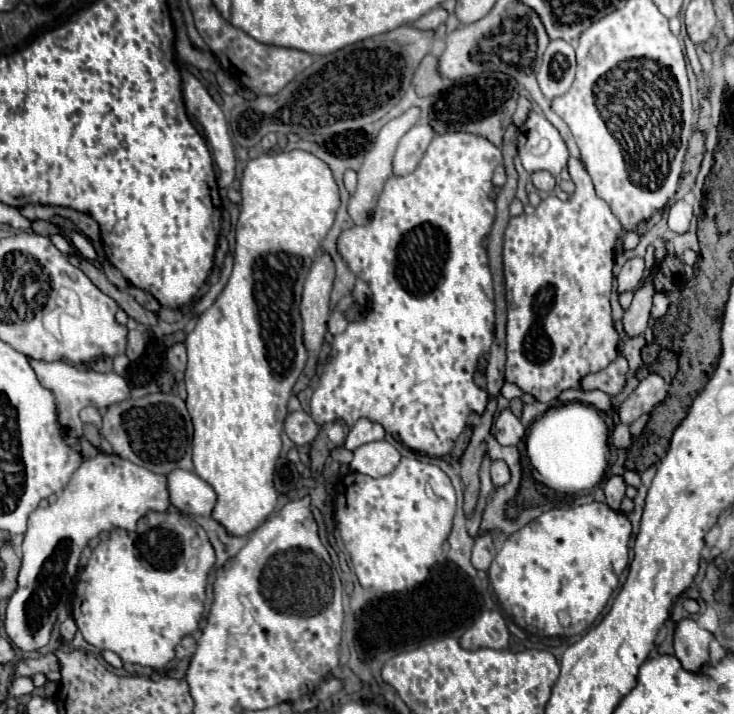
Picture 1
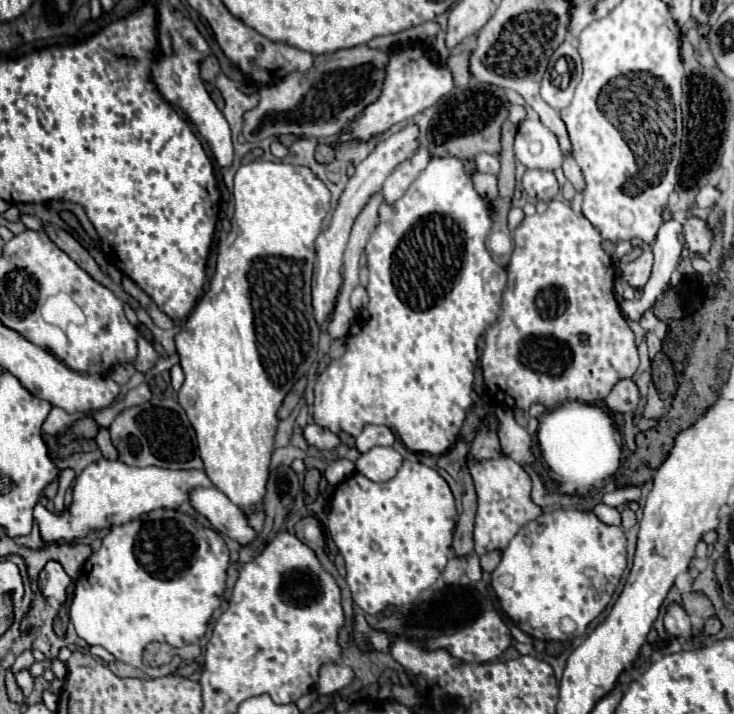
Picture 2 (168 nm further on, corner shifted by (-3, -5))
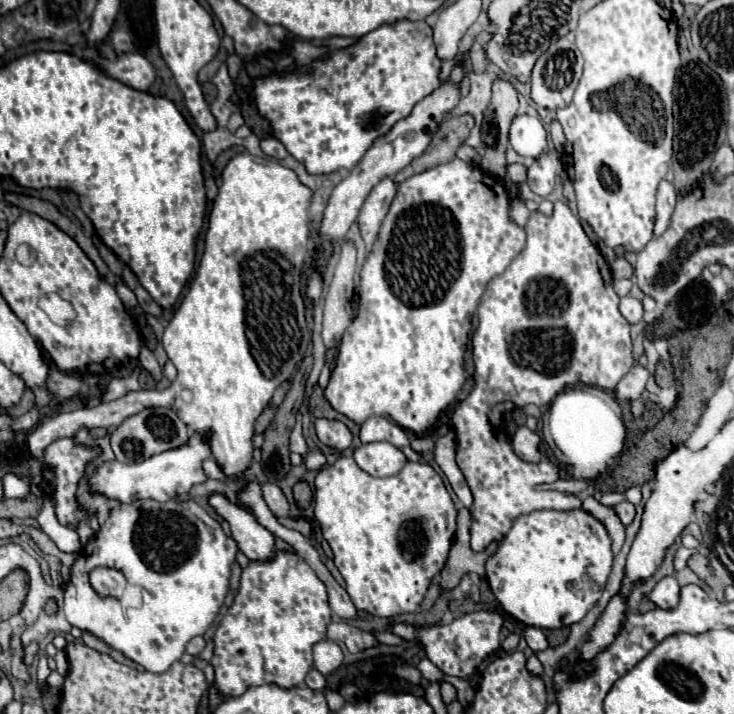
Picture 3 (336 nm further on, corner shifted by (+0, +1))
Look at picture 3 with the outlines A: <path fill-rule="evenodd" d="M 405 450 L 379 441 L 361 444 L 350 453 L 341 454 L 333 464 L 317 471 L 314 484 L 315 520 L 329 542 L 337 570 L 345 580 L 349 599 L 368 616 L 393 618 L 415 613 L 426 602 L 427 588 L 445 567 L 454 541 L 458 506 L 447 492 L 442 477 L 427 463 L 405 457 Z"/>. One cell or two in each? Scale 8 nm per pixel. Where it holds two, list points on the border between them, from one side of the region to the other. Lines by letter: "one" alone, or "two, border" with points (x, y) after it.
A: two, border (350, 453), (354, 461), (364, 471), (378, 477), (393, 475), (404, 466), (409, 458)

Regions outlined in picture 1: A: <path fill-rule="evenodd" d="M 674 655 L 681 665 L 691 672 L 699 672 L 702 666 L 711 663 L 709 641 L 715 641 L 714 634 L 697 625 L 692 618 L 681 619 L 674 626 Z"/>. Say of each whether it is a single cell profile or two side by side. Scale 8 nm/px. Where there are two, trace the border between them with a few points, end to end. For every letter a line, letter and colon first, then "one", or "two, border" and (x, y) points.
A: one

